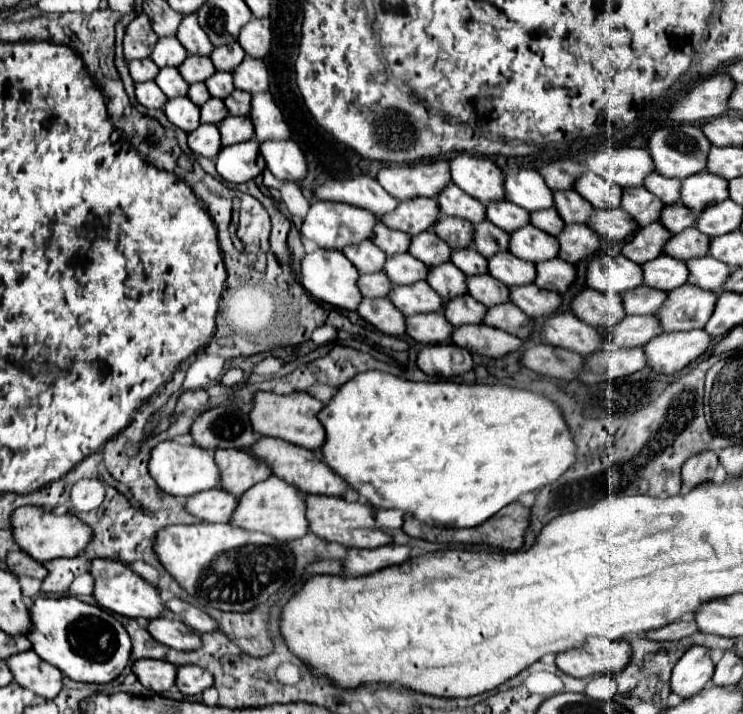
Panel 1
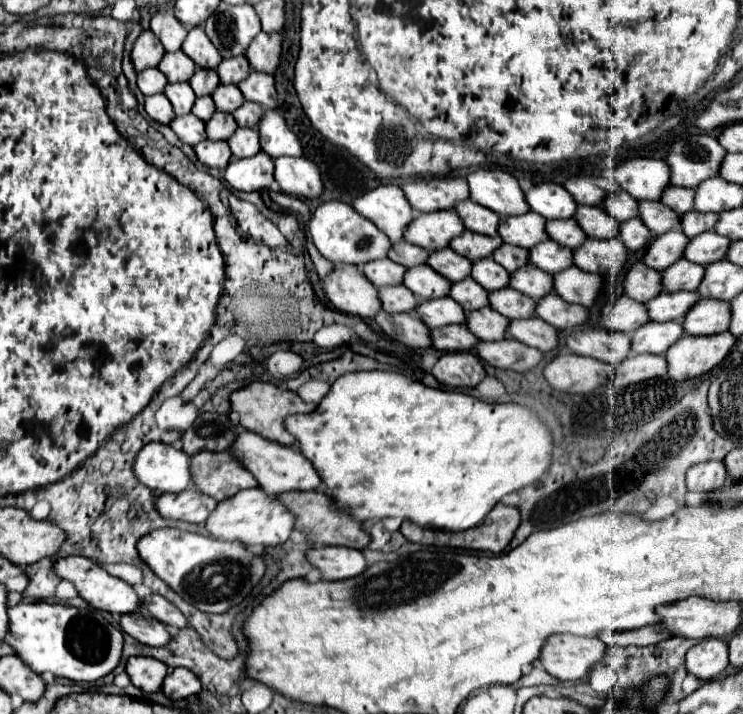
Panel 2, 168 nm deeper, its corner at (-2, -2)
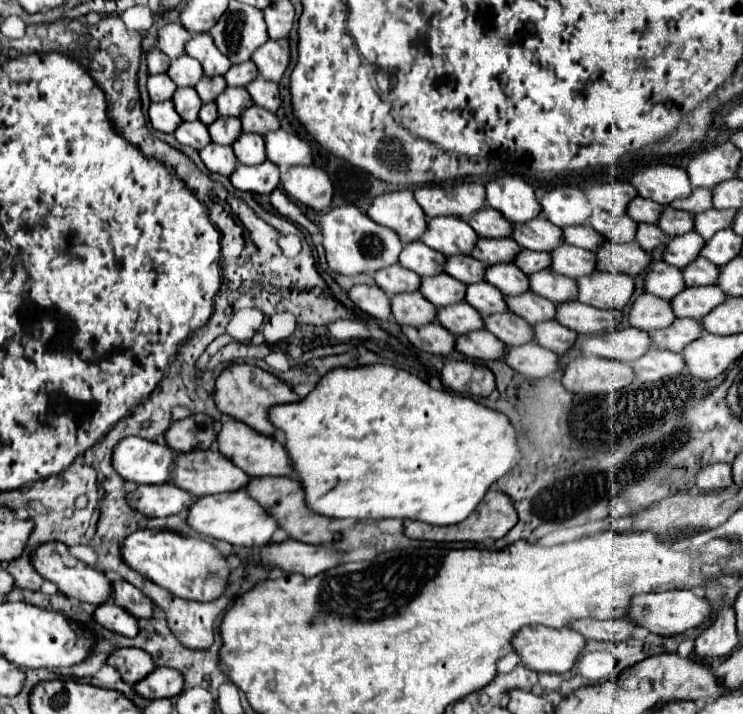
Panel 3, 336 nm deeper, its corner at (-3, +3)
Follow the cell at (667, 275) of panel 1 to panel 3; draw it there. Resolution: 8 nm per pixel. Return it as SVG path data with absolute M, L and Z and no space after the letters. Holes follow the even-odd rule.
M698 258L694 262L690 262L690 266L686 266L686 270L682 270L684 282L686 286L706 286L706 284L716 284L718 278L718 266L714 266L712 262L708 262L706 258Z

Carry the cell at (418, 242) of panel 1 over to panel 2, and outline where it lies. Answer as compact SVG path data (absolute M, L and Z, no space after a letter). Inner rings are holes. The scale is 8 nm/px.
M445 249L445 251L433 251L429 255L427 261L437 273L441 273L443 277L447 277L451 283L463 281L471 275L471 261L465 259L463 255L457 255L453 249Z

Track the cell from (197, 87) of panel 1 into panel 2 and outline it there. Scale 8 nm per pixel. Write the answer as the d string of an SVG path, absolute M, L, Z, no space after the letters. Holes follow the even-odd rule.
M199 97L195 101L195 107L193 107L193 113L201 119L201 121L209 121L211 115L215 113L215 105L213 105L213 99L211 97Z

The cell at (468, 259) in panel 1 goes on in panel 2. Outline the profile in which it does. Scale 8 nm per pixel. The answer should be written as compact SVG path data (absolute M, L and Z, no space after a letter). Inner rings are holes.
M491 257L475 261L471 277L487 291L499 291L503 287L509 287L509 273Z

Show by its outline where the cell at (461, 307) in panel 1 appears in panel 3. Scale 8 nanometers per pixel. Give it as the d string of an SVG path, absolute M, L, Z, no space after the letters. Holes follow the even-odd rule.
M512 312L486 316L484 328L492 332L498 340L502 340L506 346L520 346L532 340L532 326L528 326L526 320Z

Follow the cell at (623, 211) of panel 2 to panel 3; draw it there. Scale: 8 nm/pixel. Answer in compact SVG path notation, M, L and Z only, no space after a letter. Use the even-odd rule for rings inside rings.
M638 196L634 200L630 200L628 210L626 210L626 214L634 222L650 222L650 224L656 224L660 212L662 212L662 206L660 204L650 202L646 198L638 198Z

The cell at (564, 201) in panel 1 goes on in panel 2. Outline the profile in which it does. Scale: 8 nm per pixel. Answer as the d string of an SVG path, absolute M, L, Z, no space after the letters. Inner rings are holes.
M579 205L575 213L575 221L591 239L617 239L619 223L605 211L605 207L589 207Z

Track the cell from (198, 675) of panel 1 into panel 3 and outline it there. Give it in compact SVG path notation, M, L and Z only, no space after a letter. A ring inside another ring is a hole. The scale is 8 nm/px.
M156 668L150 676L146 676L142 682L134 684L134 690L142 698L174 698L182 694L184 690L184 680L182 674L174 668Z

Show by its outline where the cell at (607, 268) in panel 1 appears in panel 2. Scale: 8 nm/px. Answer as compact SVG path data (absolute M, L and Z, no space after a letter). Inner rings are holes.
M635 263L627 271L623 287L625 287L625 295L629 295L631 299L635 299L639 303L647 303L663 293L661 273L647 267L645 263Z

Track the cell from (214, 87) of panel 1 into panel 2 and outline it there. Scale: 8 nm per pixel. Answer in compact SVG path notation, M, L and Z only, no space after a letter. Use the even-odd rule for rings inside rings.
M219 85L217 91L213 93L213 101L217 105L217 111L233 113L245 103L245 97L241 95L237 85Z

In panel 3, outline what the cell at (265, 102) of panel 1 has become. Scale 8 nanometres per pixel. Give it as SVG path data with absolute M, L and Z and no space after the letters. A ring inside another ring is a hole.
M278 128L264 136L266 140L266 156L278 166L296 166L296 164L312 164L310 146L302 142L298 136Z

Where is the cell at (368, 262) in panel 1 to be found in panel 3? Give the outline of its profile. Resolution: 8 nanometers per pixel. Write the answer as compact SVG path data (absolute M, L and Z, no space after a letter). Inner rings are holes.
M400 264L378 270L374 274L374 280L386 292L388 298L392 298L394 294L400 294L400 292L418 290L418 286L420 286L420 276L414 274L412 270L406 270Z

